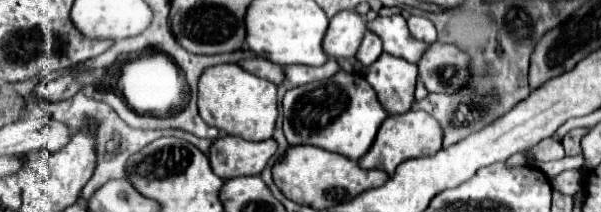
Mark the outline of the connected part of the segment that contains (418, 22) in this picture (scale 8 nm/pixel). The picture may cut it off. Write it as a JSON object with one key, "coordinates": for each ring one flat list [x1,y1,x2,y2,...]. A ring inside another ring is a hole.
{"coordinates":[[409,16,407,24,409,24,409,32,413,38,427,42,427,44,433,44,437,40,437,32,435,32,435,26,431,20,427,20,423,16]]}

